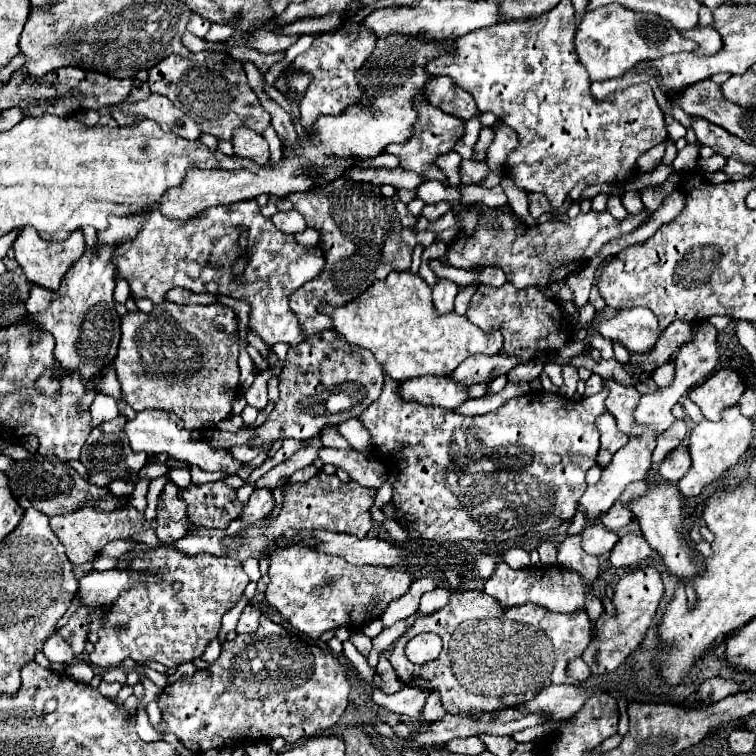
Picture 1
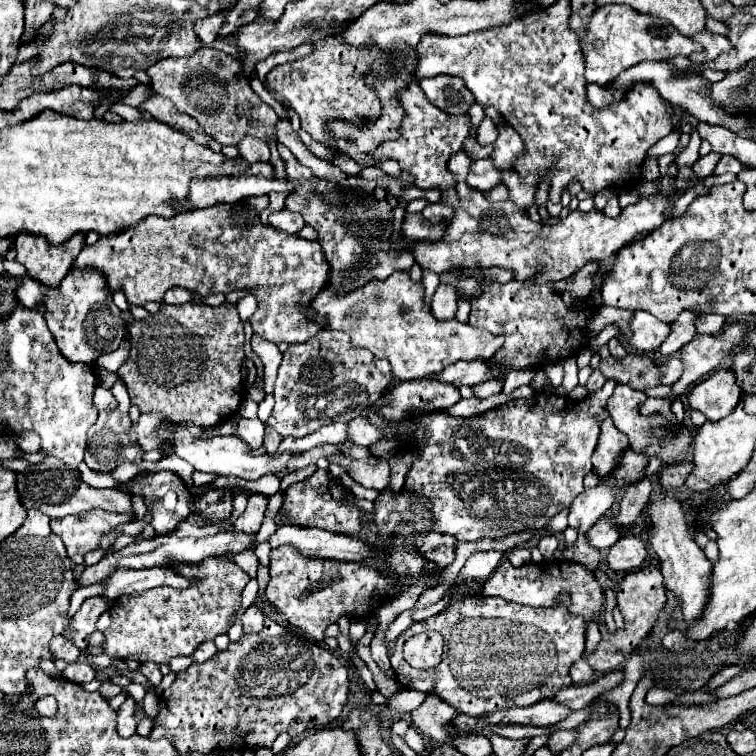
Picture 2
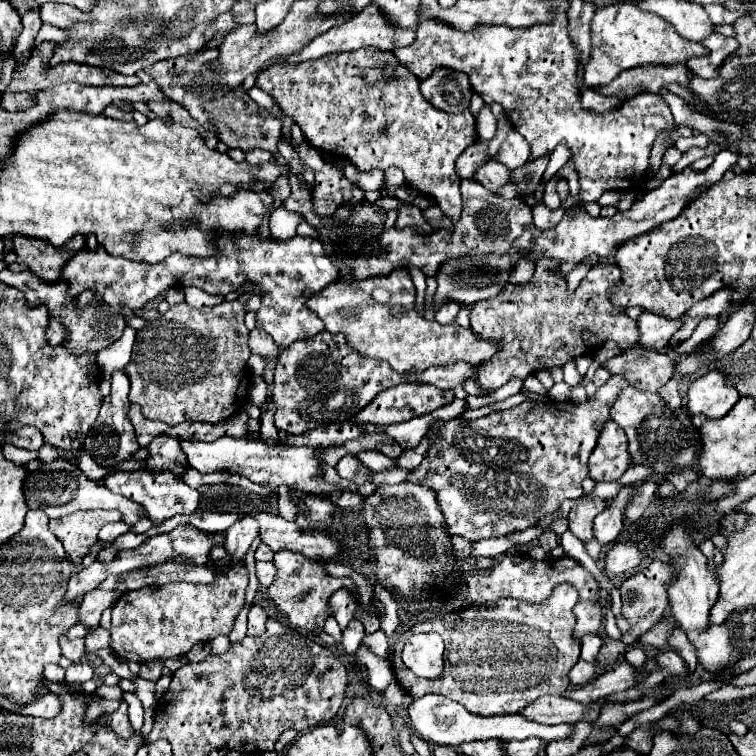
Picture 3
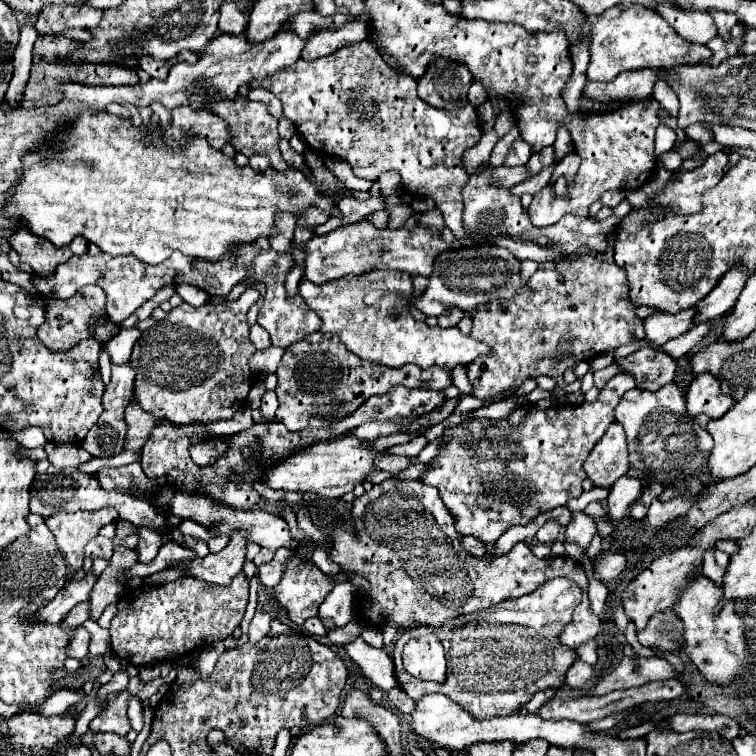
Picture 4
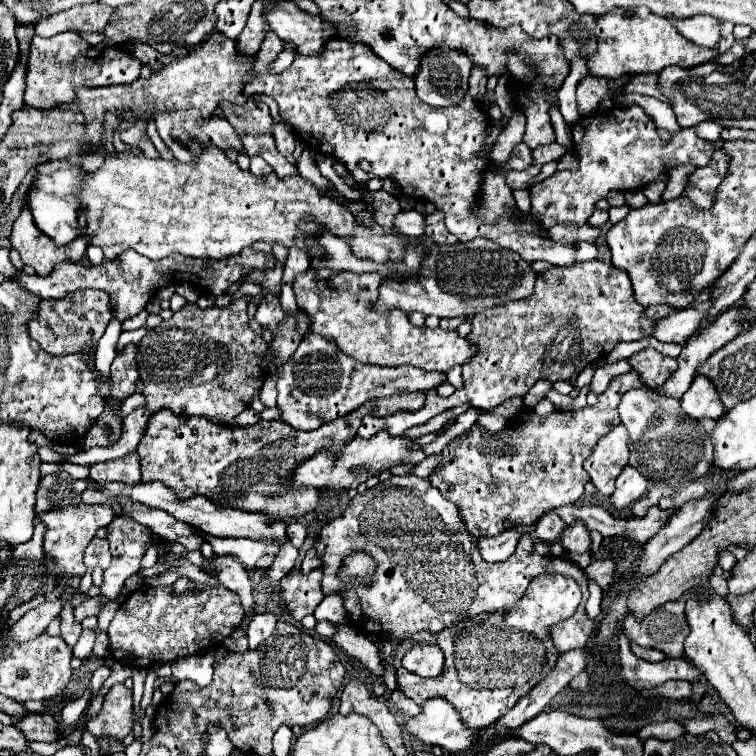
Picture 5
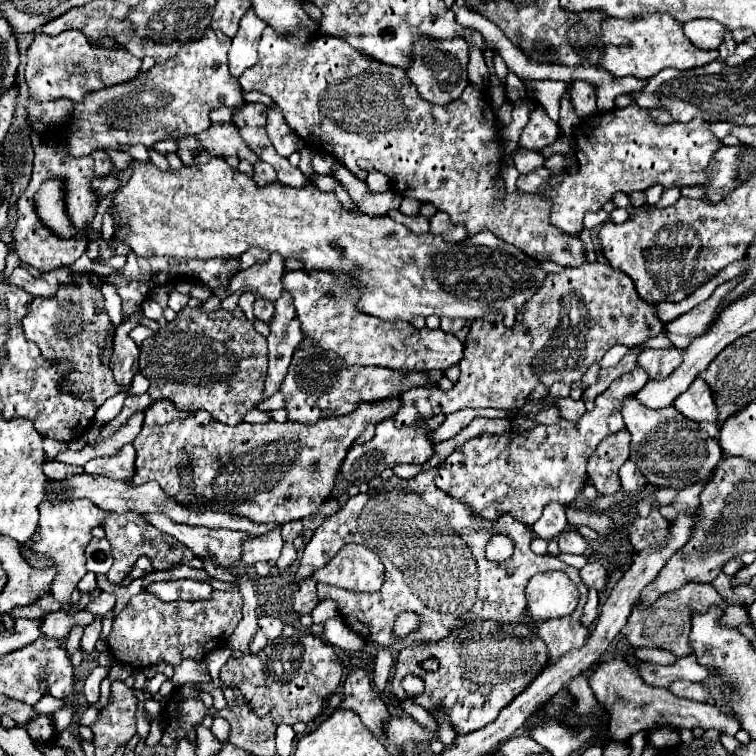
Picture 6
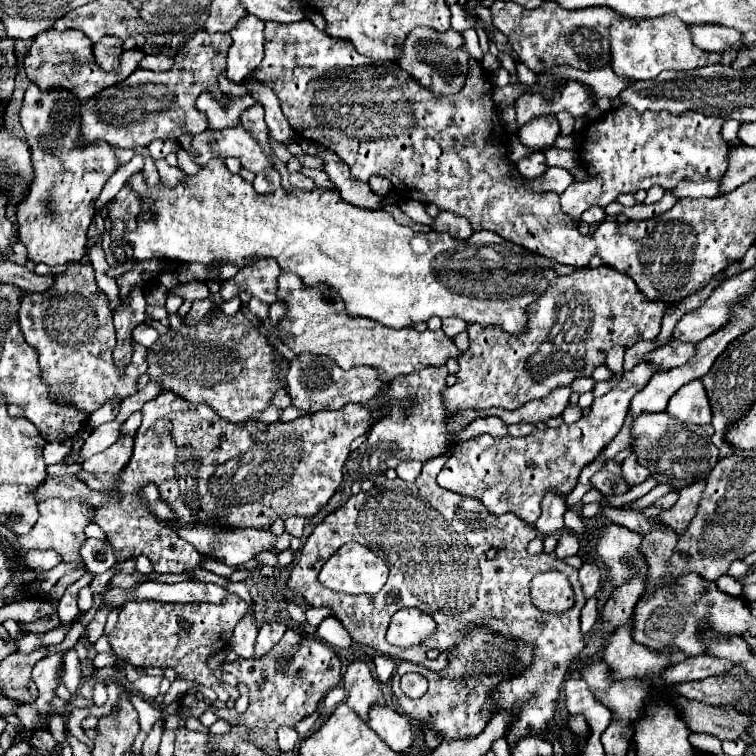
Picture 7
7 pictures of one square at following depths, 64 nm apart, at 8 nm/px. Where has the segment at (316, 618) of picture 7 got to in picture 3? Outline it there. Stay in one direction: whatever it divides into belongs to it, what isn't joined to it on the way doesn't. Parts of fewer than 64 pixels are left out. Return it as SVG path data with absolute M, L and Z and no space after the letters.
M340 590L336 592L332 598L330 598L330 608L334 610L334 618L338 622L338 626L344 630L348 626L348 622L356 616L358 612L358 604L356 600L346 592L346 590Z

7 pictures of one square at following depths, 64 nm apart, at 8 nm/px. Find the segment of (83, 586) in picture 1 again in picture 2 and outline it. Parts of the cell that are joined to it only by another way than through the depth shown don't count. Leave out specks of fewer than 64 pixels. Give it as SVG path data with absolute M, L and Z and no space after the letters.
M118 568L112 572L106 580L106 590L102 596L108 602L114 602L122 594L132 594L132 592L144 592L154 586L172 586L172 588L186 588L190 582L178 574L174 574L170 568L148 568L148 570L130 570L130 568Z

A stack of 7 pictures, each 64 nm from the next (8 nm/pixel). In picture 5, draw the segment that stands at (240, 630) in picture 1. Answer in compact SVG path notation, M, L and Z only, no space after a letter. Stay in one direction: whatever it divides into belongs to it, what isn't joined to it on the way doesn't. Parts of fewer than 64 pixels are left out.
M254 614L252 622L248 624L248 640L250 648L258 648L268 636L272 636L276 628L276 618L272 614Z

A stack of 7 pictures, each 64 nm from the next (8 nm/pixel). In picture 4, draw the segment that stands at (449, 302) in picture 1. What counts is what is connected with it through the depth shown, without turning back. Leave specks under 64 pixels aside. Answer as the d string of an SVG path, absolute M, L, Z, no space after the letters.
M450 308L444 316L438 318L438 324L440 326L456 326L462 316L464 316L464 312L460 312L460 308Z

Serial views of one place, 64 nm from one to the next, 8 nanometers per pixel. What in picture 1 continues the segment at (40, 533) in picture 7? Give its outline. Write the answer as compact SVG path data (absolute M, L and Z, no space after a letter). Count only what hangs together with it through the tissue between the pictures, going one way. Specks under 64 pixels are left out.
M134 506L114 510L114 512L96 512L94 508L80 508L68 516L52 516L50 526L52 526L54 534L58 536L58 540L64 544L68 560L72 564L84 564L84 562L96 558L96 554L112 540L132 538L134 534L148 530L148 528L154 530L156 520L146 520L144 514L138 512Z

